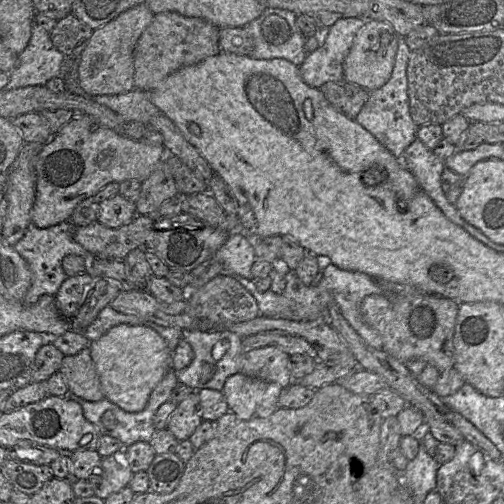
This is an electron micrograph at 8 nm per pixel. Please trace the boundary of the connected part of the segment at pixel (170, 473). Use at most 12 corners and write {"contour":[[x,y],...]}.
{"contour":[[176,453],[156,454],[147,474],[155,493],[179,484],[185,463]]}

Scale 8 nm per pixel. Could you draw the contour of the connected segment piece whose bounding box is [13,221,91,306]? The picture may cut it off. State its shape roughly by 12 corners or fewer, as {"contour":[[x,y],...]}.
{"contour":[[70,221],[31,223],[13,247],[26,260],[25,306],[54,296],[67,278],[67,255],[91,257]]}

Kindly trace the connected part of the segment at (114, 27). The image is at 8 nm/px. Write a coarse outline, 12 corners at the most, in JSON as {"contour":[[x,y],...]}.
{"contour":[[136,5],[93,30],[78,58],[90,97],[133,90],[133,51],[154,14]]}

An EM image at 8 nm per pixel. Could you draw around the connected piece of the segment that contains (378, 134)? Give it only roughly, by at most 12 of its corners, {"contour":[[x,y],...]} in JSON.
{"contour":[[399,37],[389,80],[354,120],[397,159],[416,138],[410,116],[410,49]]}

